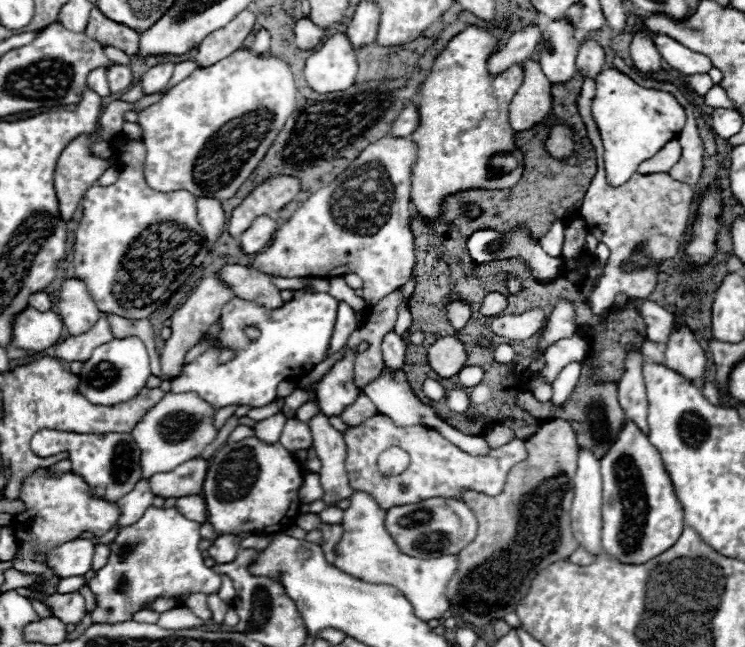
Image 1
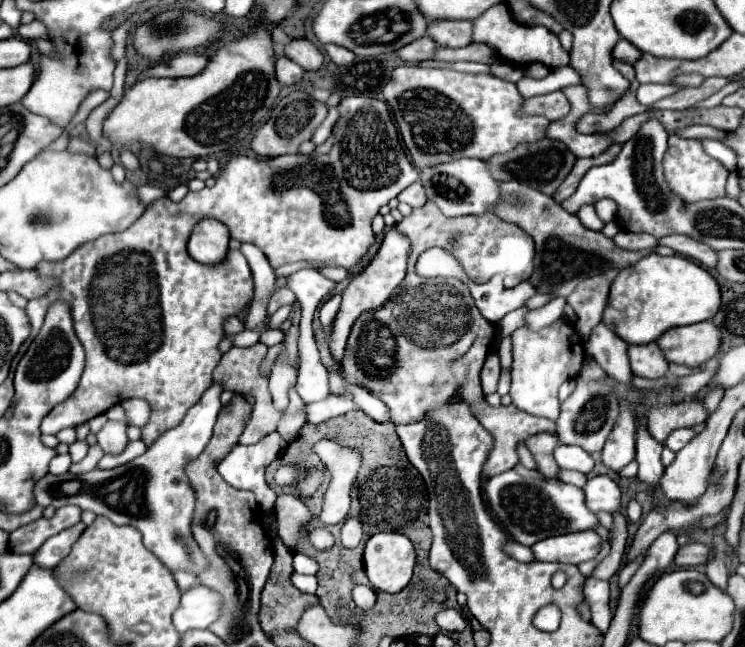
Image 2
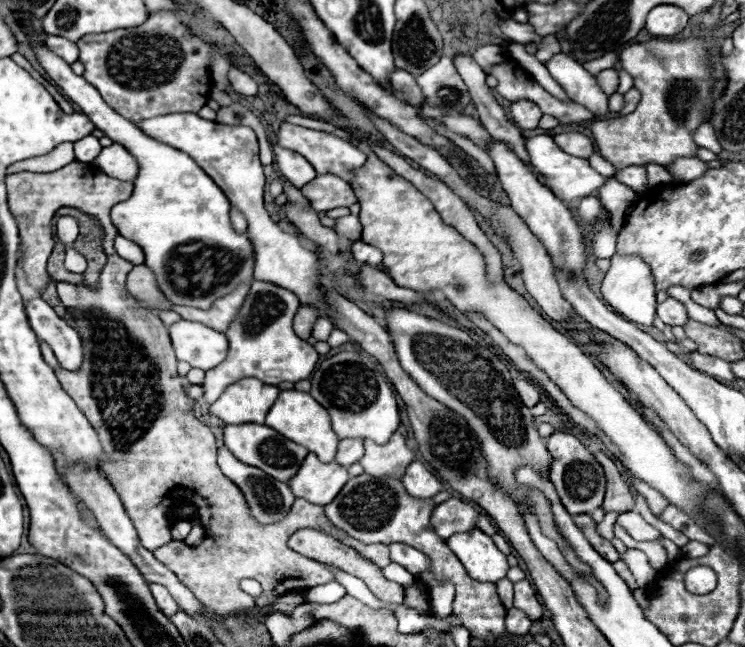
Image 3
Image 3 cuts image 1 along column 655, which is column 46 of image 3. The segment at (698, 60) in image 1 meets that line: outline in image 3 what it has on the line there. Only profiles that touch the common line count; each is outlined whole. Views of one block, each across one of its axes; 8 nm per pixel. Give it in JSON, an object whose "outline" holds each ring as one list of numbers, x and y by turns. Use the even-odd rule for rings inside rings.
{"outline":[[46,36,44,44,54,54,58,54,62,60,66,60,68,64,72,64,72,62,78,60,78,46,76,46,76,42,70,42,70,40,62,38,62,36]]}

